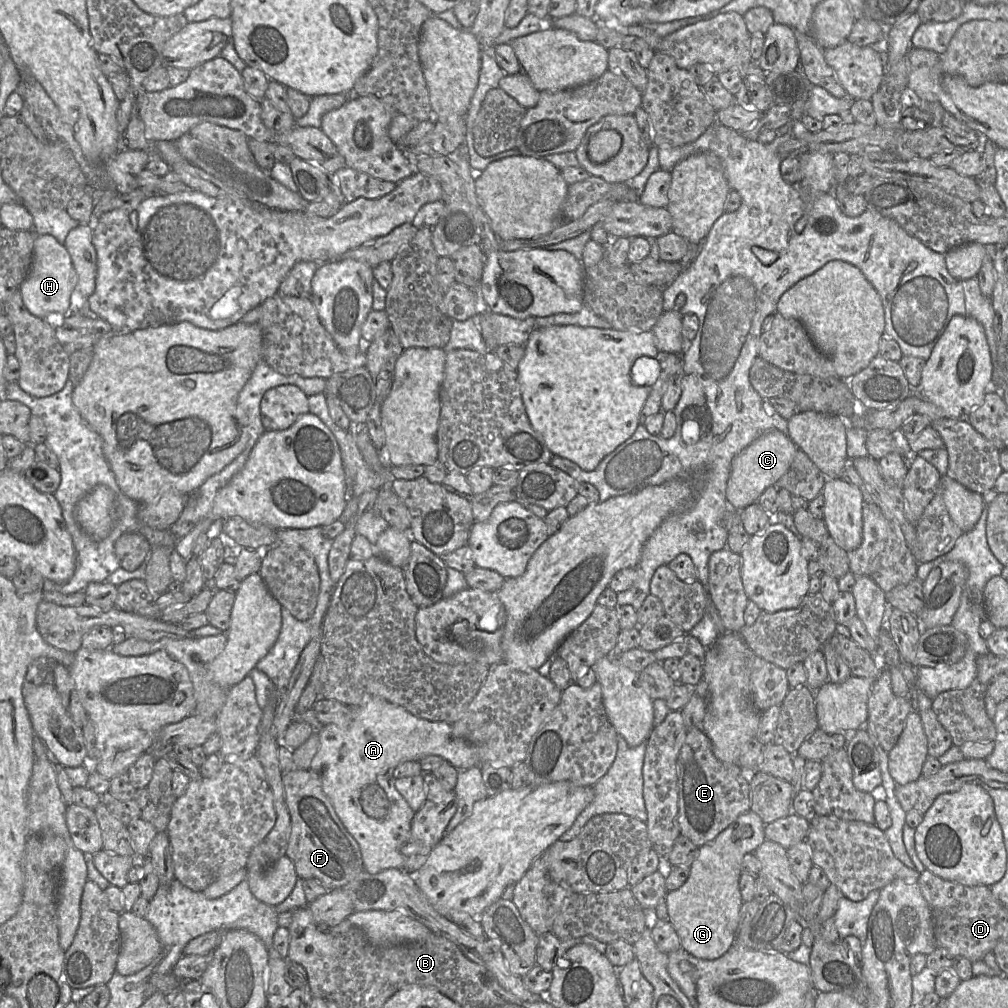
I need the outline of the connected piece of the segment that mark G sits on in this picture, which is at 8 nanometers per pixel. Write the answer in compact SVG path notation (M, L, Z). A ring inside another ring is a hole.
M747 811L715 839L699 847L687 881L679 889L667 893L668 920L678 934L681 947L692 956L715 960L736 942L744 903L739 888L742 859L765 840L765 823L755 812Z

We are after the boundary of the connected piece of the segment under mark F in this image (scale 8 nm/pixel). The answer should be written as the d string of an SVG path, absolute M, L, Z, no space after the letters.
M294 769L283 774L282 782L284 801L290 815L290 833L285 856L293 862L299 878L316 879L327 891L344 887L364 870L363 861L357 842L343 826L332 803L322 791L320 775L310 770Z

